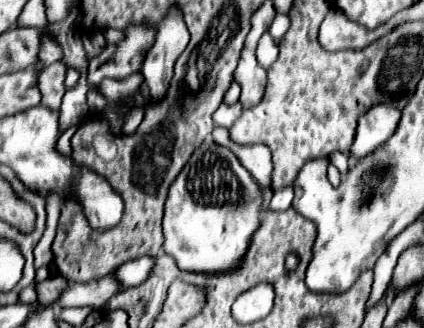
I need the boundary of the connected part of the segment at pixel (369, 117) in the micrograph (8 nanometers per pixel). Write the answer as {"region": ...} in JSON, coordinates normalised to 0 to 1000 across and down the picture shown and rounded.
{"region":[[[910,317],[877,323],[863,348],[849,354],[840,393],[840,427],[825,457],[825,494],[840,488],[840,476],[858,476],[858,463],[873,463],[873,451],[887,451],[887,439],[901,439],[943,372],[943,335]]]}

